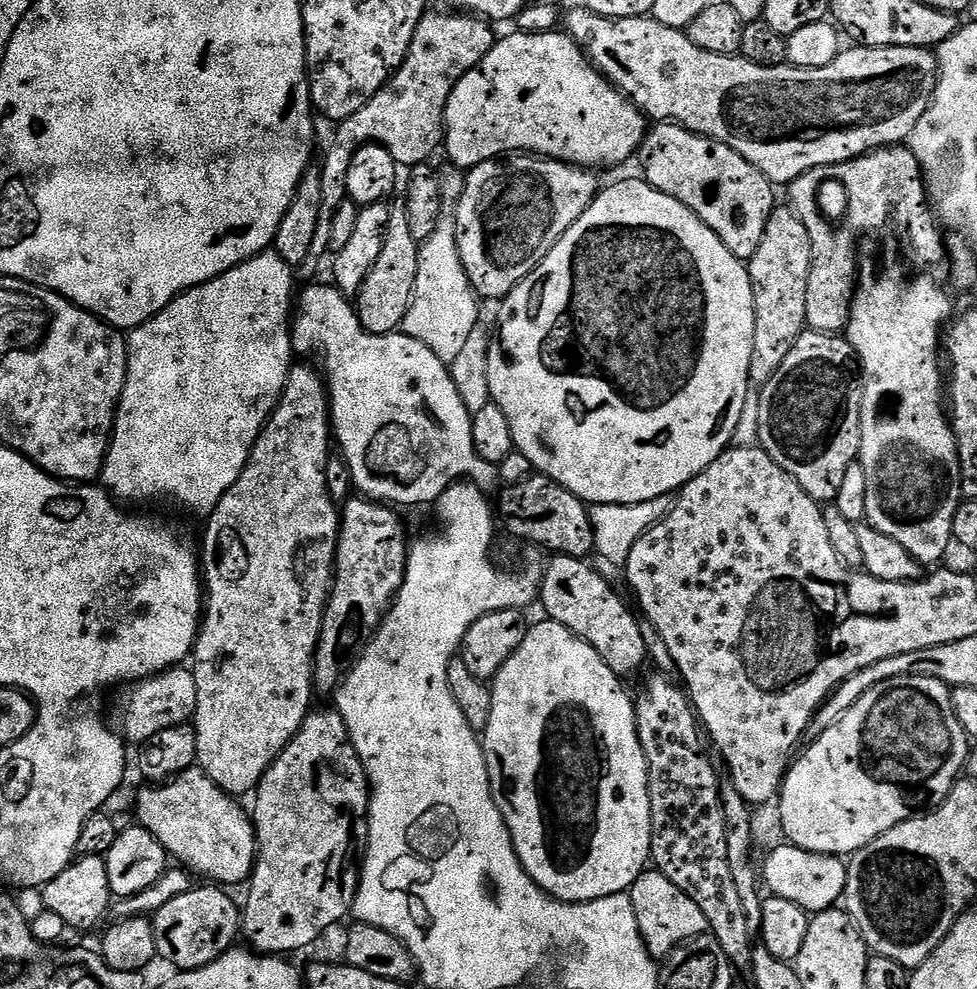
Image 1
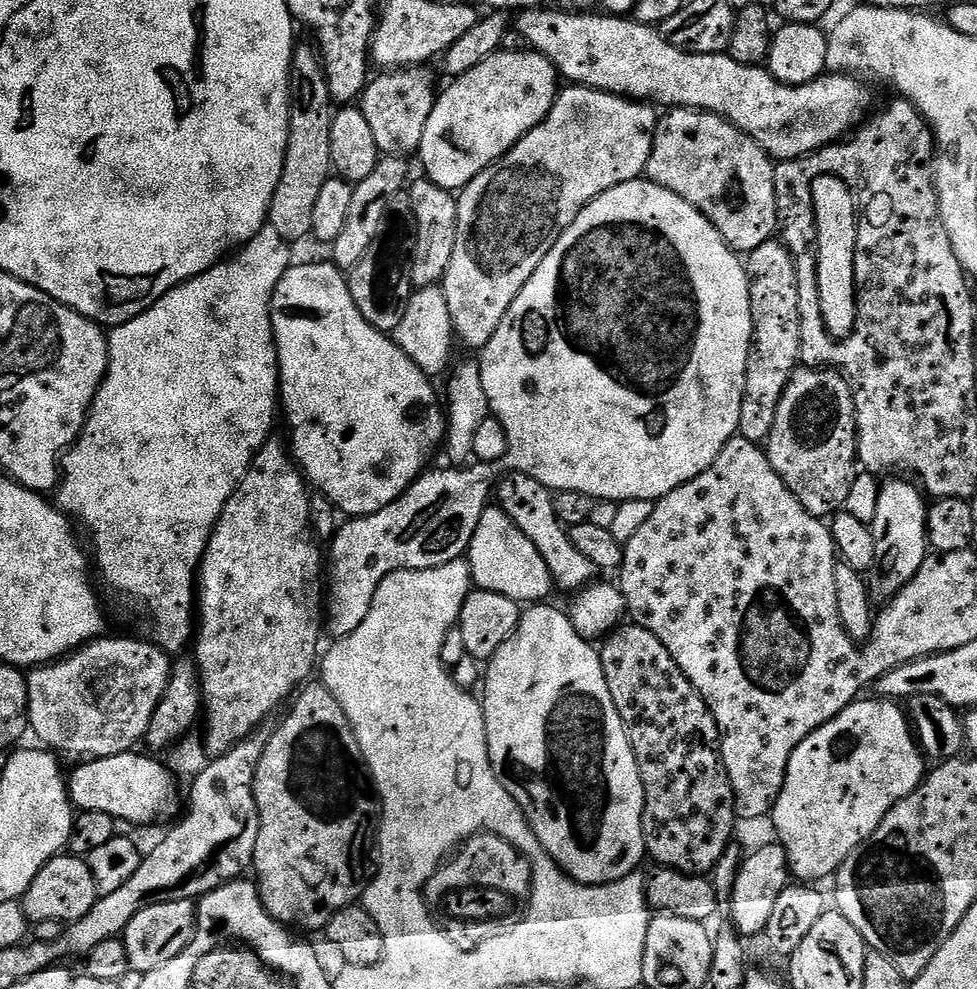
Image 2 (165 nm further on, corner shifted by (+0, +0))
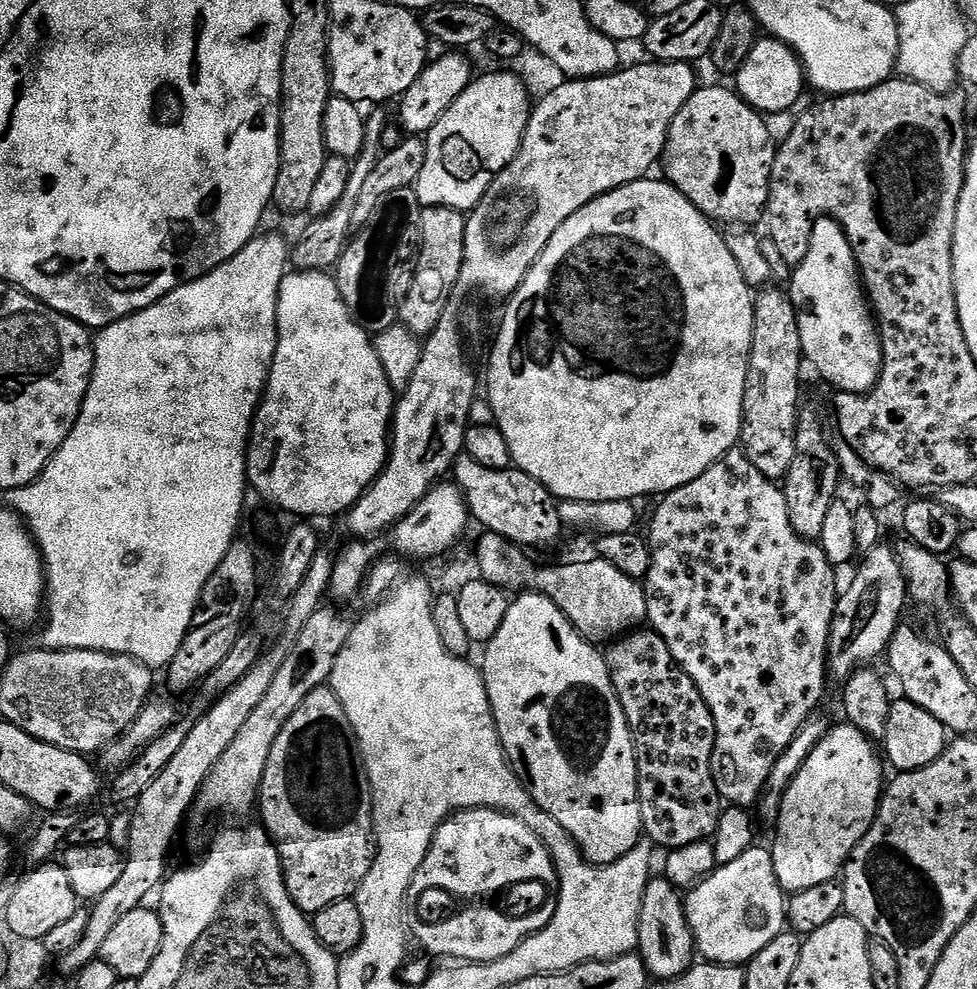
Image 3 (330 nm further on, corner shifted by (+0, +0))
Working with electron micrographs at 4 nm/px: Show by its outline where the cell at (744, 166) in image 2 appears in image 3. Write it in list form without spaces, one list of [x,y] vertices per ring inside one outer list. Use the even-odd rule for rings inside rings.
[[[697,87],[686,106],[678,110],[664,147],[663,175],[667,183],[674,185],[709,220],[725,220],[728,226],[752,226],[759,216],[761,219],[765,215],[768,207],[768,187],[778,144],[775,139],[772,141],[772,132],[767,124],[769,121],[751,108],[739,92],[728,88]]]

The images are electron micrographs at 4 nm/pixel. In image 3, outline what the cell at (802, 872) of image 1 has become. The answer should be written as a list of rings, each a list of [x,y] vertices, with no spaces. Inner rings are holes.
[[[753,846],[742,854],[742,858],[734,858],[734,862],[719,865],[701,884],[687,893],[684,900],[684,914],[692,936],[696,940],[696,952],[705,961],[714,964],[747,965],[755,958],[758,950],[770,946],[778,934],[786,928],[786,893],[781,888],[774,874],[774,862],[771,851],[767,847]]]

